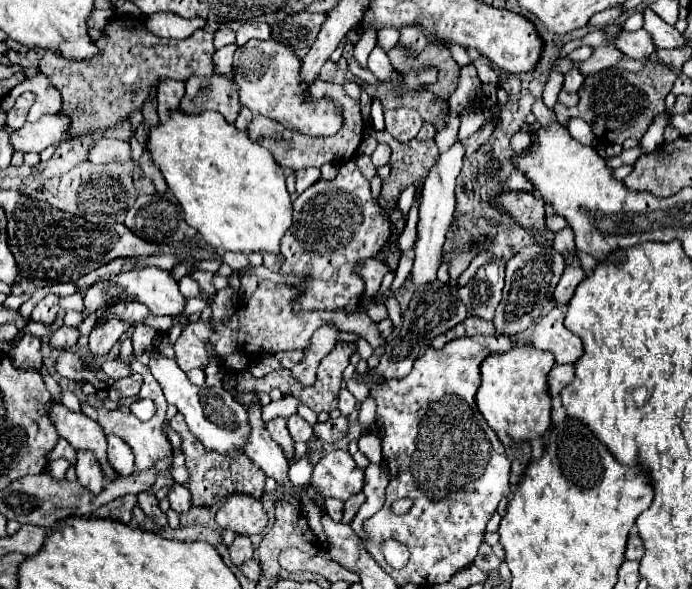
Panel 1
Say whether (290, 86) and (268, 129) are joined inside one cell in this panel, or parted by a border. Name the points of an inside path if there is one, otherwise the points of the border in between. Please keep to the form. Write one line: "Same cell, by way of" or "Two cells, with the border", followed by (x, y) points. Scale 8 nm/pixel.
Two cells, with the border (254, 115), (277, 120), (278, 123), (283, 124), (283, 126), (290, 128), (292, 131), (302, 132), (302, 135), (312, 137), (326, 136)

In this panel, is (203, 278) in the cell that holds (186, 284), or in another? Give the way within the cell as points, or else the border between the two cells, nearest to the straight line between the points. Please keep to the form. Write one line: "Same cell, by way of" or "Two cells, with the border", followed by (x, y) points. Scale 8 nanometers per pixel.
Two cells, with the border (191, 275), (196, 280), (196, 282), (198, 282), (202, 291), (206, 295), (209, 295), (211, 299)

